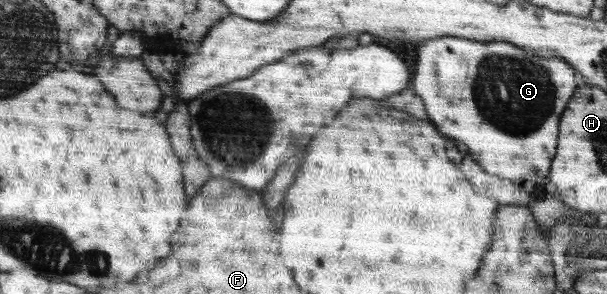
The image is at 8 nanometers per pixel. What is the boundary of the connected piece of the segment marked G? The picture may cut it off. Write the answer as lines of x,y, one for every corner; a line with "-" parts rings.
434,38
420,44
411,87
424,100
428,120
442,128
442,134
466,144
470,158
489,175
514,181
524,191
550,187
549,172
558,144
558,123
574,90
576,69
556,56
540,55
502,39

